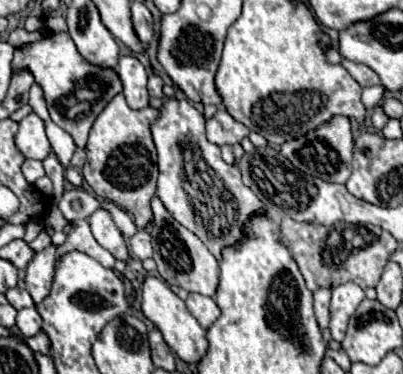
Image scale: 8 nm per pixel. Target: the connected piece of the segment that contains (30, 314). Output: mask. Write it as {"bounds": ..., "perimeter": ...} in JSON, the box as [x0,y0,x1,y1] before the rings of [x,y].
{"bounds":[16,306,42,336],"perimeter":[[[34,306],[32,308],[22,308],[22,310],[18,310],[16,326],[22,330],[24,336],[34,336],[40,330],[40,326],[42,326],[42,318],[36,312]]]}

